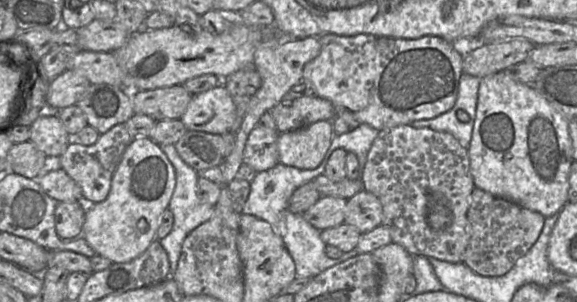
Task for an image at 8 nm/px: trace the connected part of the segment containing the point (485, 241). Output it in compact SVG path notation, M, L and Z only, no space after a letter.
M475 187L467 212L470 240L463 263L482 276L502 276L509 272L538 239L545 217L508 199L494 196Z

